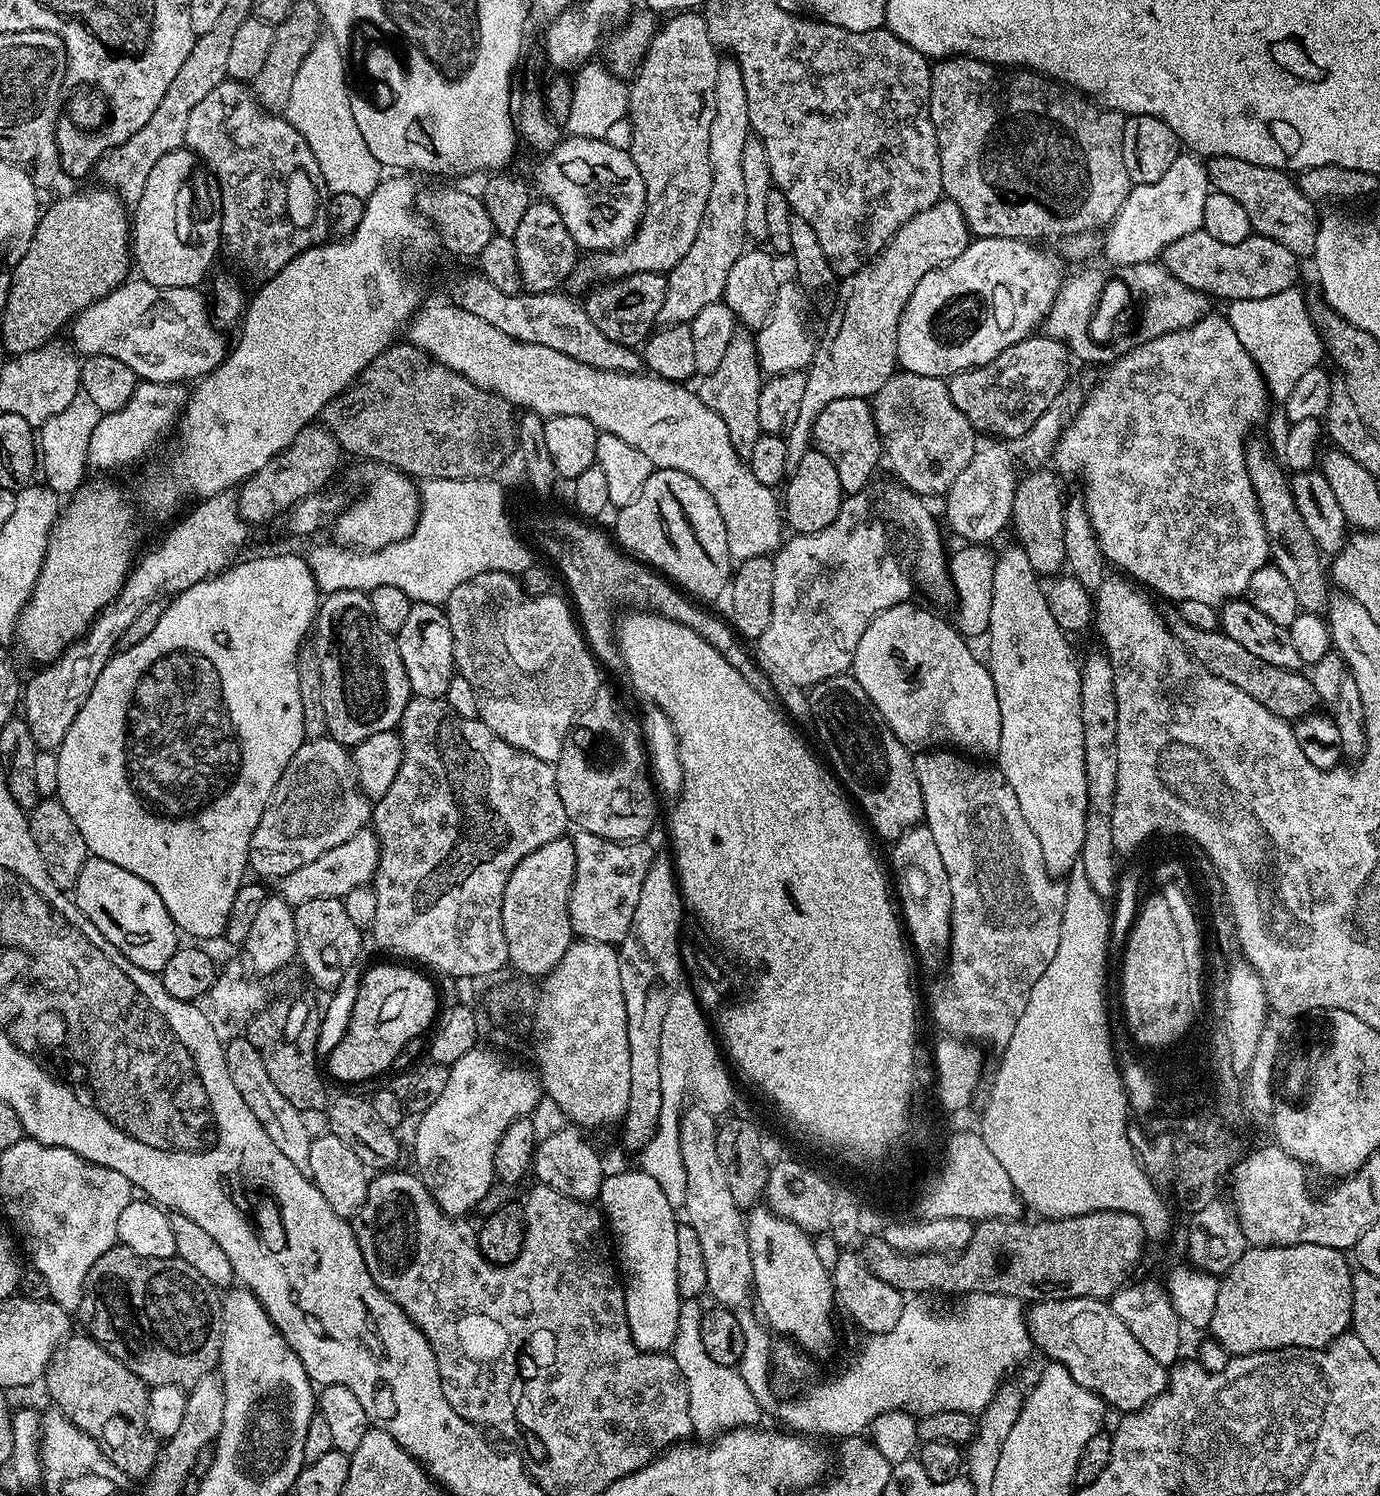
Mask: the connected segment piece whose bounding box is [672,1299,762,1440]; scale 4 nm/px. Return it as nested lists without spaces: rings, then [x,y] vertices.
[[[699,1299],[681,1301],[678,1334],[675,1335],[672,1355],[687,1386],[693,1433],[699,1439],[713,1440],[730,1429],[757,1425],[761,1421],[762,1409],[746,1382],[742,1381],[739,1371],[719,1365],[706,1352],[701,1334],[701,1314],[704,1308],[700,1303]]]

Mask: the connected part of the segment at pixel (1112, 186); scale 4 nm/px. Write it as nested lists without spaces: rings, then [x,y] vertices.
[[[949,56],[940,58],[931,65],[930,78],[930,119],[936,131],[936,141],[940,151],[942,166],[943,195],[956,203],[968,223],[973,237],[993,236],[1011,240],[1039,241],[1039,236],[1070,237],[1088,234],[1101,225],[1109,225],[1126,202],[1128,191],[1134,186],[1130,174],[1126,174],[1126,158],[1122,158],[1122,138],[1124,137],[1125,113],[1105,108],[1089,97],[1071,89],[1067,84],[1051,79],[1031,70],[1013,70],[1008,66],[987,64],[972,56]]]

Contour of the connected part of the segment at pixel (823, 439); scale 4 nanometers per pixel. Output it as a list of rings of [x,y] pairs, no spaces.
[[[838,398],[838,402],[830,402],[814,422],[811,447],[834,462],[838,482],[842,482],[846,494],[865,491],[876,467],[882,464],[882,441],[871,403],[865,398]]]

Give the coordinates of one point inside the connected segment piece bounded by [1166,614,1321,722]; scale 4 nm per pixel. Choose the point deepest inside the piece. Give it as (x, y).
(1291, 695)

